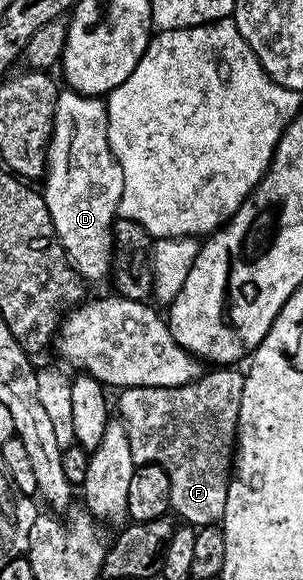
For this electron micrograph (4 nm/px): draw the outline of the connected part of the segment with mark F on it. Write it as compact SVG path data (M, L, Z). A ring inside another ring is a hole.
M216 368L213 374L174 388L130 386L119 391L118 416L126 424L130 456L137 466L161 466L170 476L171 513L197 528L215 526L224 517L245 375L243 369L236 369L240 368Z

